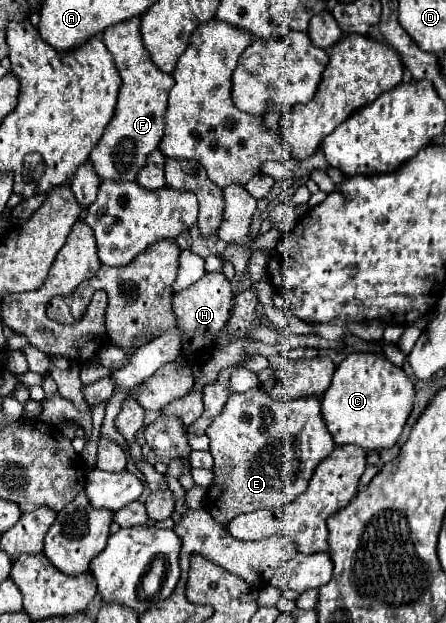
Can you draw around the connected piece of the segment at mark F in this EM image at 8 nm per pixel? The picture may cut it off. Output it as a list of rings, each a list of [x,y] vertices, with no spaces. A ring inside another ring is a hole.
[[[127,19],[109,27],[103,33],[103,43],[111,51],[117,71],[121,75],[121,89],[117,109],[107,125],[101,141],[91,151],[89,161],[101,181],[135,181],[137,173],[145,167],[147,155],[159,147],[165,131],[167,95],[173,87],[173,77],[159,71],[151,61],[139,33],[139,19]]]

